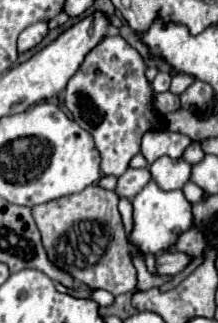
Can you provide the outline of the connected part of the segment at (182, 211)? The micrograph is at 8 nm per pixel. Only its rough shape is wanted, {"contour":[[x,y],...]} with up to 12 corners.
{"contour":[[149,181],[129,241],[161,253],[193,225],[183,191]]}

